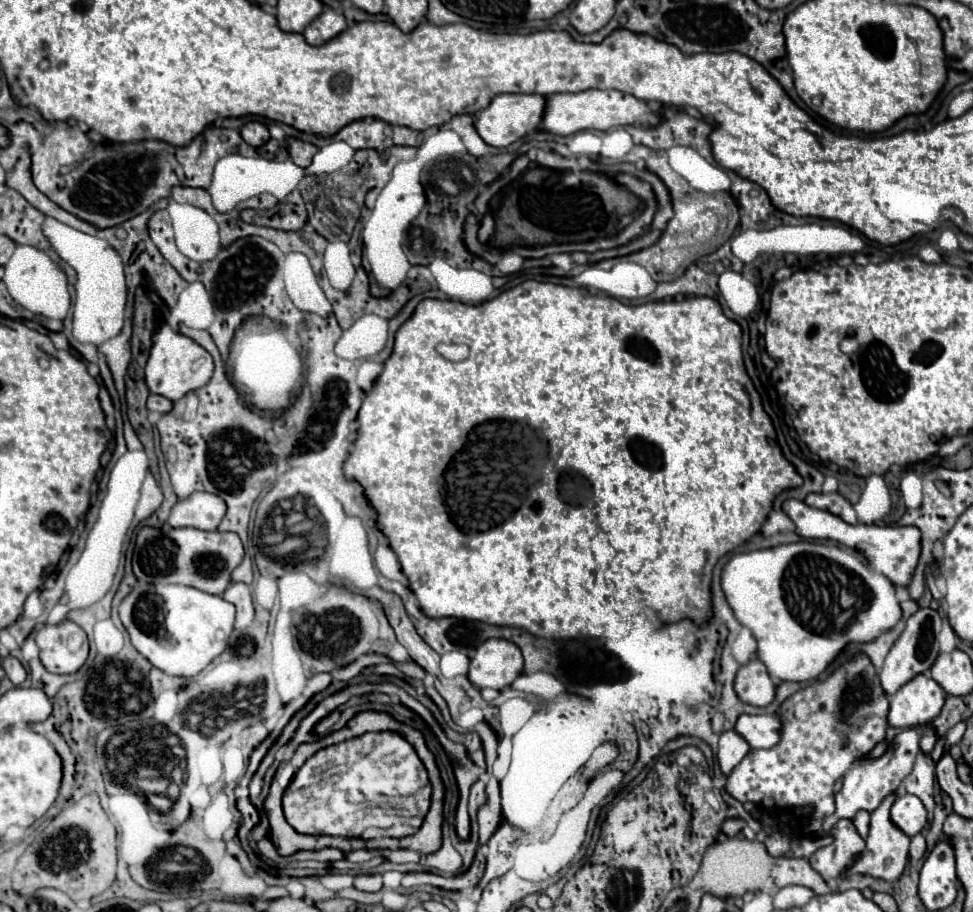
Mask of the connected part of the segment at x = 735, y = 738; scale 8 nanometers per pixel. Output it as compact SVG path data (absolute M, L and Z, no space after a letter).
M728 730L720 736L720 746L718 746L718 762L722 772L728 776L746 756L746 752L750 752L750 744L746 744L746 740L742 740L742 736L738 736L738 732Z

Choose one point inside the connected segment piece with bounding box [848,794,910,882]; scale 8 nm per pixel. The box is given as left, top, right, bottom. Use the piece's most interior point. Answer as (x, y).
(886, 855)

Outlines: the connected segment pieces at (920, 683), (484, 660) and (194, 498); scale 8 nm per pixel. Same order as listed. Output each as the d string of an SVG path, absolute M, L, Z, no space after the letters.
M918 674L890 696L888 724L892 728L912 728L932 722L946 700L944 690L928 676Z
M486 640L479 644L472 660L468 678L476 688L500 690L510 686L522 674L520 648L508 640Z
M194 492L186 500L176 502L170 512L168 524L172 528L198 528L198 530L216 530L222 516L226 514L226 504L220 496L210 492Z

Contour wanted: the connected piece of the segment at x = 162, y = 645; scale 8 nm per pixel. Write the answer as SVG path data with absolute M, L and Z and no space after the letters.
M136 582L132 592L122 600L120 604L120 620L130 634L132 646L150 660L158 670L170 674L170 676L196 676L202 672L216 656L220 656L226 650L228 636L232 634L234 626L234 606L226 602L220 596L206 594L202 590L190 588L190 586L176 586L176 584L162 584L162 590L158 590L154 584Z

